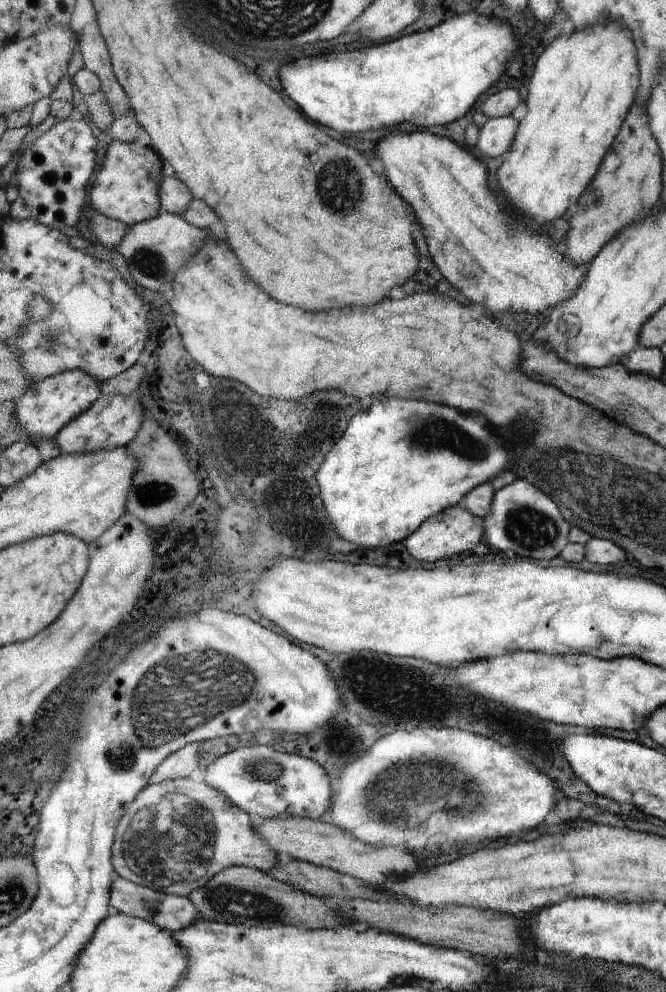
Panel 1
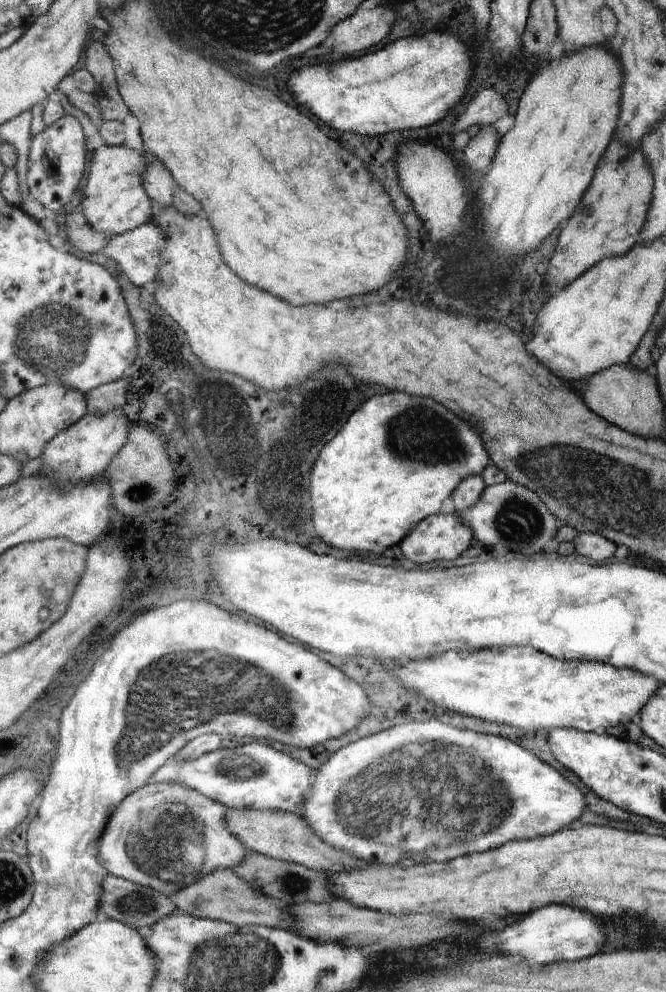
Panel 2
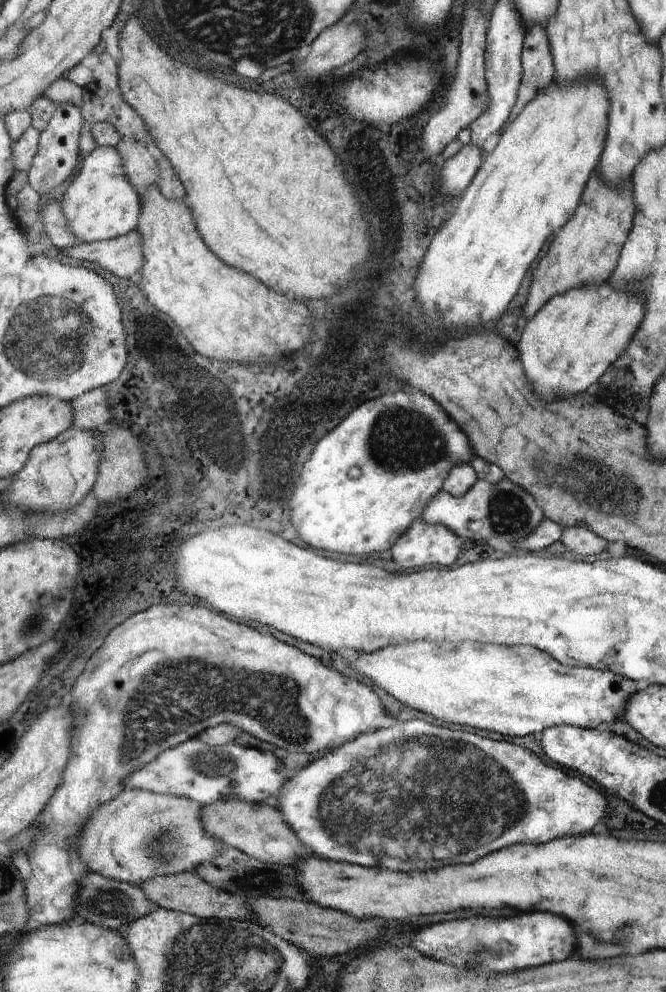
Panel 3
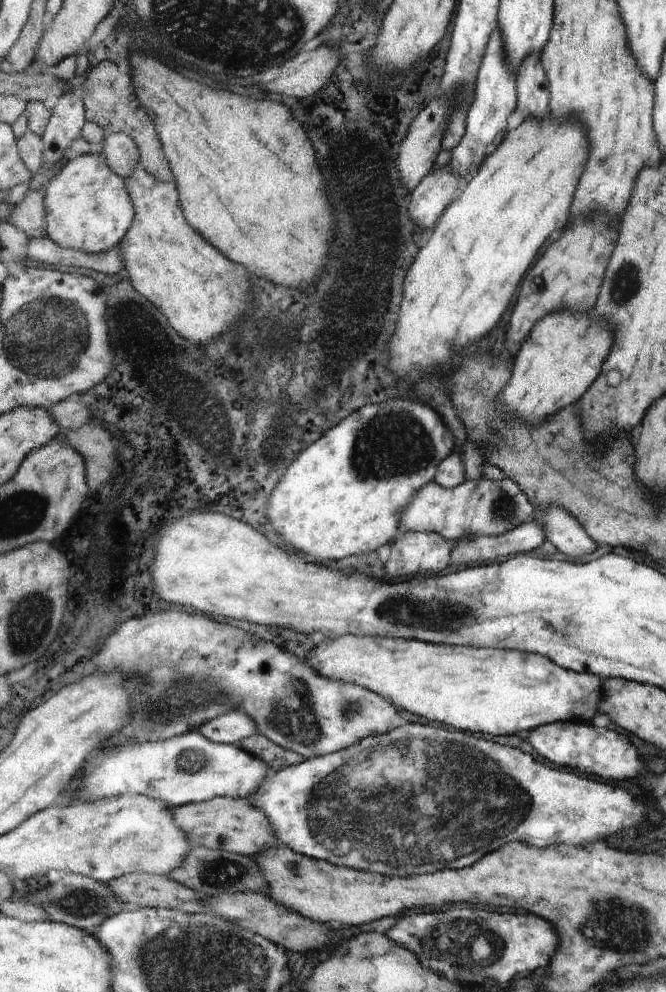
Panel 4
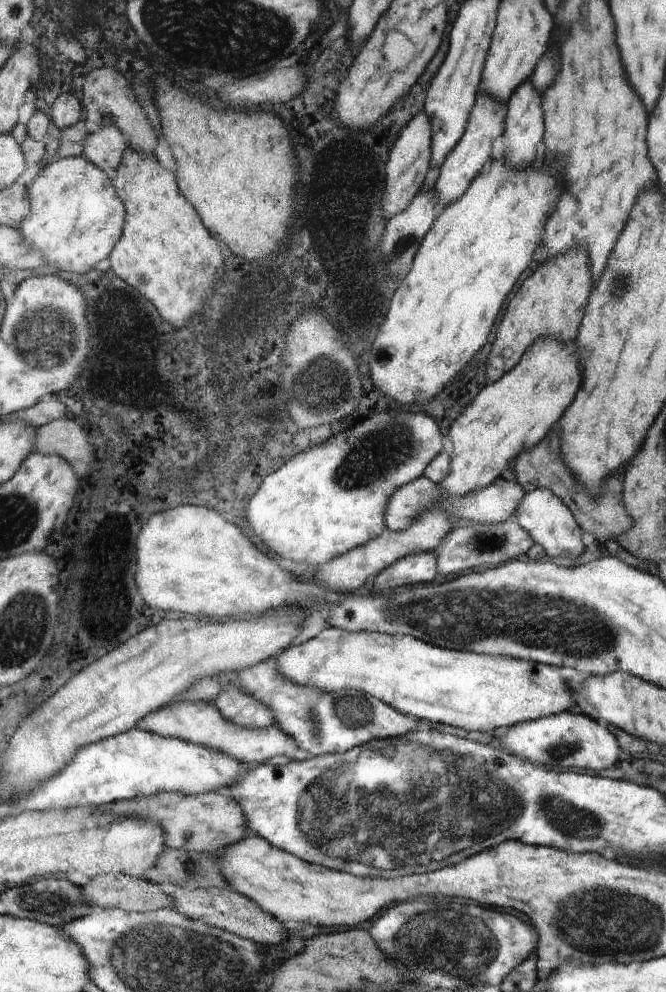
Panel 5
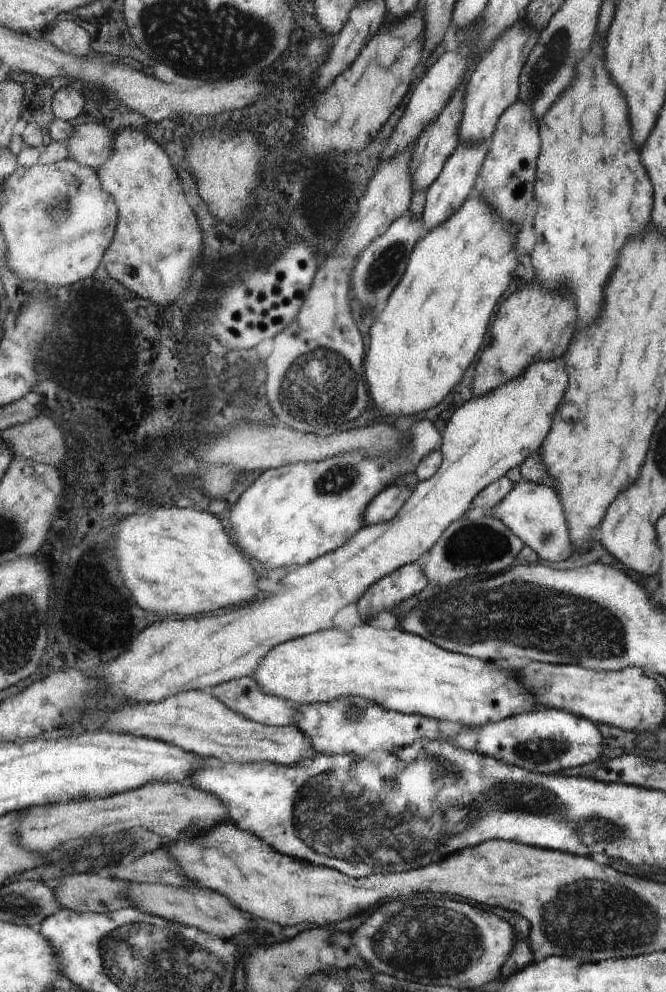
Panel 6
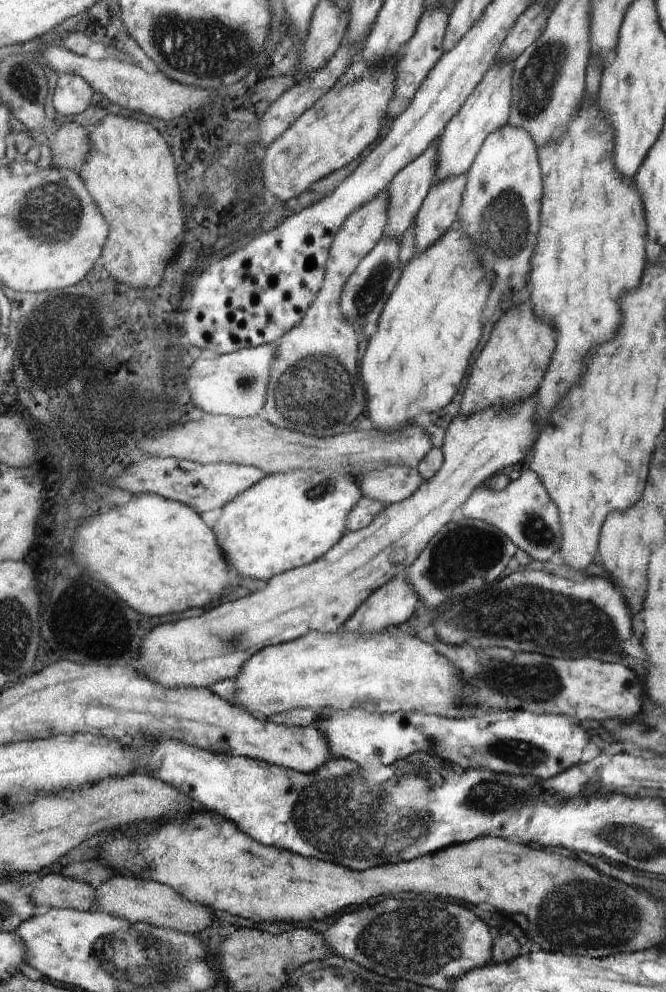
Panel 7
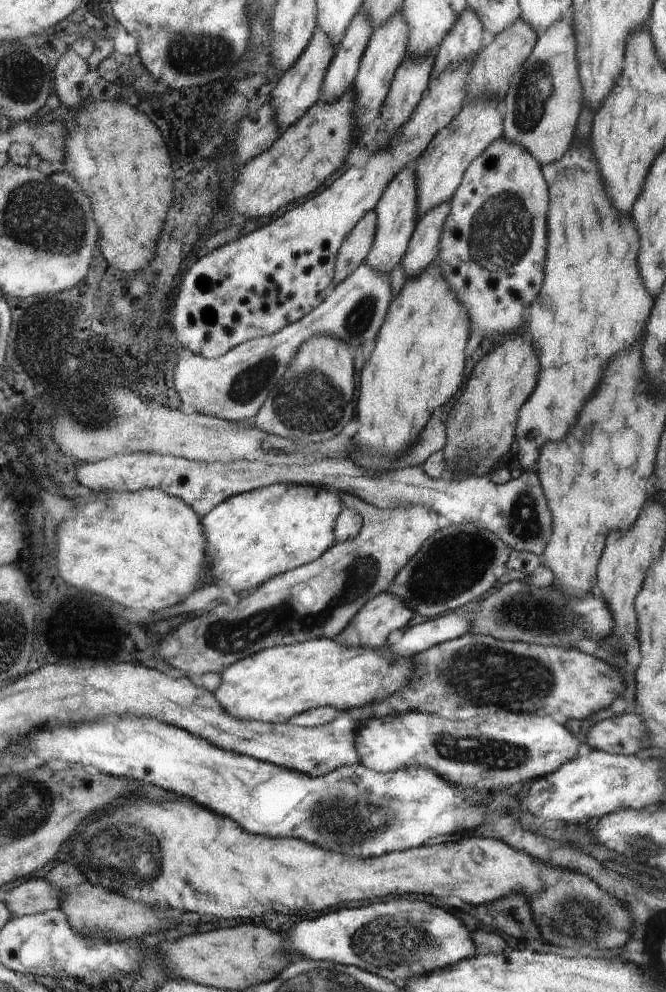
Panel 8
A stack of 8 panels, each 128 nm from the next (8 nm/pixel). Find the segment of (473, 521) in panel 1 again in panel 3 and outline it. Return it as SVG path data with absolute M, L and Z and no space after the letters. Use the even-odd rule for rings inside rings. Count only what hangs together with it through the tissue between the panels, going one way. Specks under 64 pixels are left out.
M420 517L413 522L408 533L398 538L397 544L390 549L390 554L392 554L392 560L395 564L402 570L418 571L426 569L427 566L448 568L456 562L464 544L467 542L458 534L454 534L452 530L448 530L446 526L428 524Z

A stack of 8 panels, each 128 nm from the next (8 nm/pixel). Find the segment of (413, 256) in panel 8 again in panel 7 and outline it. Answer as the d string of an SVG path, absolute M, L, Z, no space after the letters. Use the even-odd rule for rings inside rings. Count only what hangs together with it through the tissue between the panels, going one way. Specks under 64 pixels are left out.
M468 173L432 184L415 218L414 238L418 254L434 246L456 222L466 182Z

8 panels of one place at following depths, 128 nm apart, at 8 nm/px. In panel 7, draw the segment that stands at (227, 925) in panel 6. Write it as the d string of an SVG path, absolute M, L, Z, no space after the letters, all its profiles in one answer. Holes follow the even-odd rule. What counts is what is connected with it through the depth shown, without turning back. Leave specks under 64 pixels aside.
M120 876L102 883L98 887L98 911L100 910L128 918L134 924L146 922L158 928L168 928L178 932L196 934L212 926L212 914L204 906L190 902L184 894L178 894L178 890L174 890L174 887L156 880L147 880L146 877Z

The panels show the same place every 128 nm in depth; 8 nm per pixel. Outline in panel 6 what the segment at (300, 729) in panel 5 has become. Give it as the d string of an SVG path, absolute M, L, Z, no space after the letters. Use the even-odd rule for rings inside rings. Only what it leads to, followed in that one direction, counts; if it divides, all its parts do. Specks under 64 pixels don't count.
M360 696L342 697L337 698L336 701L320 704L302 702L296 705L295 709L296 724L294 726L309 735L313 750L320 754L358 754L364 757L378 752L392 754L394 750L406 748L422 738L429 740L440 738L438 719L386 710L386 707L378 706L377 703L360 698Z

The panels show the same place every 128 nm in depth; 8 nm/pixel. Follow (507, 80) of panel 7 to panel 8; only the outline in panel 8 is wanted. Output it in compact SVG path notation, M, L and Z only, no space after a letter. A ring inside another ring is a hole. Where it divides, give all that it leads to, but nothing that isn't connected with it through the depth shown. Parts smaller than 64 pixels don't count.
M494 98L469 100L464 108L454 117L453 122L442 129L433 142L416 162L411 166L418 180L418 215L419 218L428 213L434 206L452 200L454 193L460 188L469 165L480 157L493 142L501 138L504 132L504 115L499 110L499 103Z

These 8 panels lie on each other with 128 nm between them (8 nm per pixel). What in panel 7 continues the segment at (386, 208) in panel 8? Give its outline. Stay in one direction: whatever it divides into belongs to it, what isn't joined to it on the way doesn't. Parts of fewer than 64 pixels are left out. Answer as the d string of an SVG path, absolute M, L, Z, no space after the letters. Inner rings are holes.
M440 137L434 141L424 153L421 154L414 161L410 161L401 172L393 178L389 185L388 193L390 196L390 210L389 210L389 224L385 230L385 238L401 239L406 230L415 223L415 218L422 206L423 200L426 198L428 192L436 176L436 164L438 164L438 144L440 144Z

